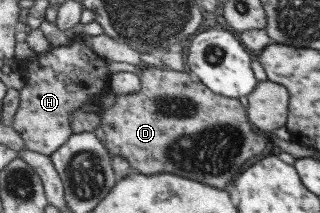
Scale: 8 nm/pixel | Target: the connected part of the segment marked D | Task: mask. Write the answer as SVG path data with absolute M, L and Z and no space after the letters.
M140 67L140 89L136 93L114 96L114 103L97 114L97 124L104 133L103 145L113 156L120 156L130 164L132 171L140 174L178 173L204 185L222 189L242 163L258 155L270 143L266 135L256 133L247 120L245 108L237 98L212 93L203 83L192 81L188 71L176 72L163 67Z

